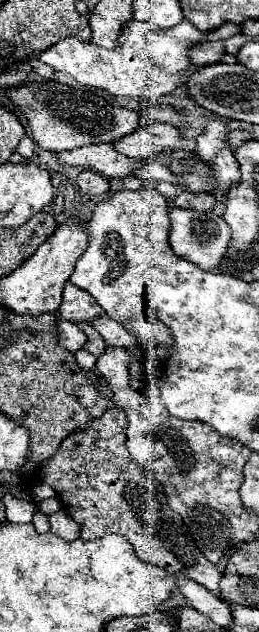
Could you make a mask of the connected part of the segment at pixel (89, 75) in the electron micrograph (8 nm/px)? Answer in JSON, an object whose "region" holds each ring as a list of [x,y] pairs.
{"region":[[[186,19],[172,29],[160,29],[160,27],[154,27],[152,23],[128,21],[124,33],[120,35],[120,45],[116,49],[104,49],[94,45],[92,41],[86,43],[76,37],[70,37],[42,51],[38,59],[54,67],[56,71],[70,75],[80,85],[96,87],[116,97],[144,97],[144,99],[156,101],[172,93],[178,87],[180,77],[192,69],[192,63],[188,59],[190,47],[206,41],[226,41],[238,33],[240,33],[240,27],[232,23],[226,23],[220,29],[210,33],[200,33]]]}

